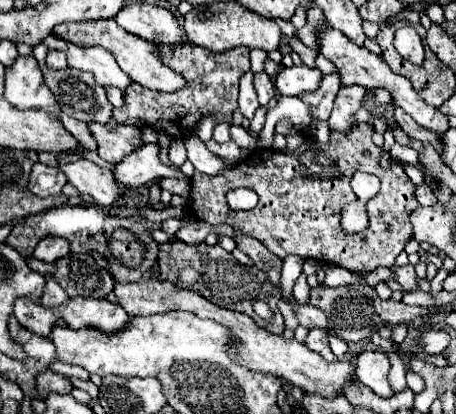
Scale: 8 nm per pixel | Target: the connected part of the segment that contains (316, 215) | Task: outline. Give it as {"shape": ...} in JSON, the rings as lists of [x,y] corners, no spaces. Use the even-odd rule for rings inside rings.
{"shape":[[[332,130],[330,140],[324,144],[320,144],[314,136],[306,136],[294,154],[256,148],[256,152],[250,152],[250,160],[238,162],[224,174],[208,176],[194,172],[194,202],[190,208],[200,220],[210,224],[226,222],[236,230],[254,236],[282,260],[288,254],[296,254],[304,260],[326,260],[348,270],[376,270],[378,266],[392,266],[396,256],[412,238],[410,214],[420,204],[414,196],[416,186],[410,182],[404,168],[394,158],[390,158],[392,168],[382,168],[380,156],[382,148],[372,142],[370,130],[354,130],[350,134]],[[356,170],[376,174],[382,188],[376,198],[366,202],[370,228],[360,234],[346,234],[340,224],[340,212],[346,204],[358,200],[350,188],[350,178]],[[232,188],[254,190],[260,196],[258,206],[242,212],[242,218],[238,218],[238,212],[230,212],[226,202],[226,192]]]}

